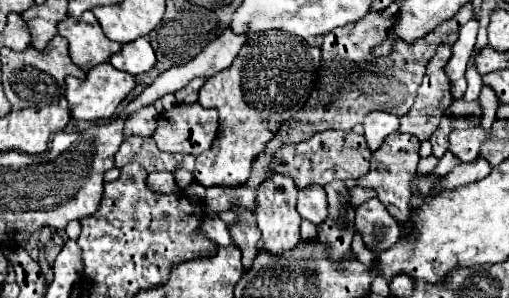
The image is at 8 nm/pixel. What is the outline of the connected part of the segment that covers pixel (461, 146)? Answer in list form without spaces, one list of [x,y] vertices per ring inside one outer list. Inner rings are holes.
[[[482,127],[476,129],[464,129],[456,131],[456,147],[450,147],[450,153],[458,157],[462,163],[474,161],[478,157],[480,145],[486,141],[488,133]]]

